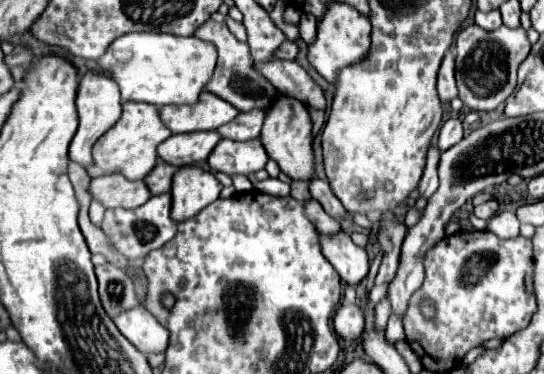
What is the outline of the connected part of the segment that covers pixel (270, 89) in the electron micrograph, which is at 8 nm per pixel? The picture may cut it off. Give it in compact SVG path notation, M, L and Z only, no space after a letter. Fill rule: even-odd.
M208 20L208 22L204 22L204 26L200 26L200 28L196 30L194 36L198 36L200 40L214 42L216 48L218 48L218 64L216 64L216 70L214 70L214 74L212 74L212 80L206 84L206 90L208 90L208 92L220 96L222 100L230 102L232 106L236 106L238 110L244 110L244 112L248 112L248 110L252 110L252 108L266 110L266 108L274 102L278 90L276 90L262 74L258 74L258 72L254 70L248 44L238 42L238 40L234 38L234 34L228 30L226 24Z

